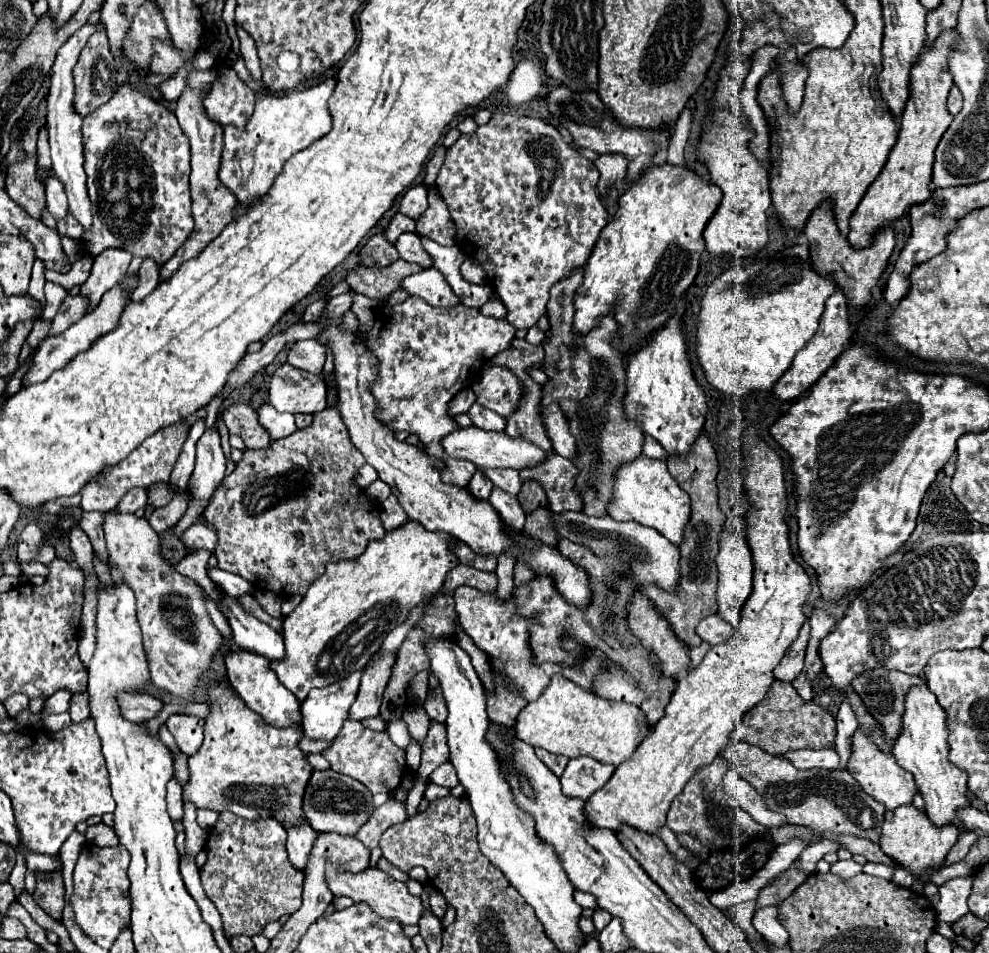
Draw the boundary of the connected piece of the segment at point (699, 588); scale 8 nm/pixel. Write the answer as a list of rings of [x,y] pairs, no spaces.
[[[699,432],[693,448],[687,454],[673,454],[667,458],[667,466],[671,476],[679,482],[679,486],[691,496],[691,506],[693,514],[685,530],[685,542],[679,546],[681,550],[681,578],[679,578],[679,594],[667,594],[655,586],[641,588],[643,594],[647,594],[661,612],[669,618],[671,628],[677,632],[677,636],[687,644],[687,646],[699,646],[701,638],[697,636],[697,624],[713,616],[717,612],[717,566],[715,566],[715,556],[719,552],[717,536],[723,530],[725,524],[725,514],[717,506],[717,486],[715,486],[715,476],[717,476],[717,454],[707,438],[705,432]]]

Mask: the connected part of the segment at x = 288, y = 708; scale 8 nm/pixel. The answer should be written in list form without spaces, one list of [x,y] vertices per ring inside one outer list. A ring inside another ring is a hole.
[[[233,652],[225,658],[227,664],[227,676],[235,692],[241,696],[241,700],[267,724],[273,724],[277,728],[289,728],[289,726],[301,726],[301,702],[279,682],[277,674],[271,670],[271,660],[265,660],[265,656],[253,654],[253,652]]]

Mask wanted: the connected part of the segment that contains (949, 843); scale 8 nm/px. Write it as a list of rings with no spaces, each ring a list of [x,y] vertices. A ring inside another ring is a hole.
[[[905,804],[901,808],[893,808],[893,810],[885,812],[883,834],[881,834],[879,846],[899,866],[907,868],[913,876],[917,876],[923,870],[943,864],[943,858],[955,846],[957,838],[959,838],[959,828],[955,824],[945,824],[939,828],[929,820],[927,812],[915,808],[913,804]]]

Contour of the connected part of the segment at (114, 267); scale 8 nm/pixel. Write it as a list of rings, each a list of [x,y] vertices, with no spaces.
[[[107,248],[105,252],[101,252],[101,256],[95,258],[91,276],[85,280],[85,284],[81,284],[81,294],[89,296],[91,308],[99,304],[101,296],[107,290],[121,282],[123,274],[129,268],[129,262],[131,256],[123,248]]]

